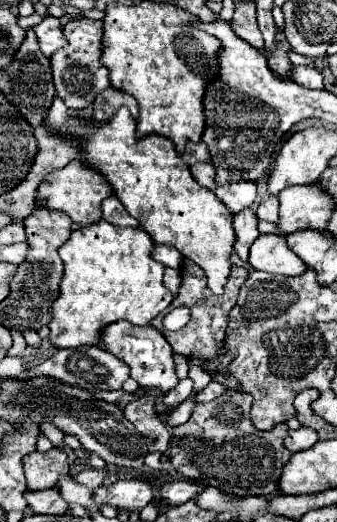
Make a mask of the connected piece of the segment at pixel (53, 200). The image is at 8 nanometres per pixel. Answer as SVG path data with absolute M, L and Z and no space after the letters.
M72 160L68 166L54 170L52 174L48 174L48 178L42 180L42 184L38 186L38 198L46 200L46 204L52 210L62 210L66 212L72 222L80 224L80 226L90 226L94 222L98 222L102 218L102 200L106 196L112 196L114 190L108 182L104 182L106 178L100 176L98 170L92 170L92 166L88 166L82 160Z

